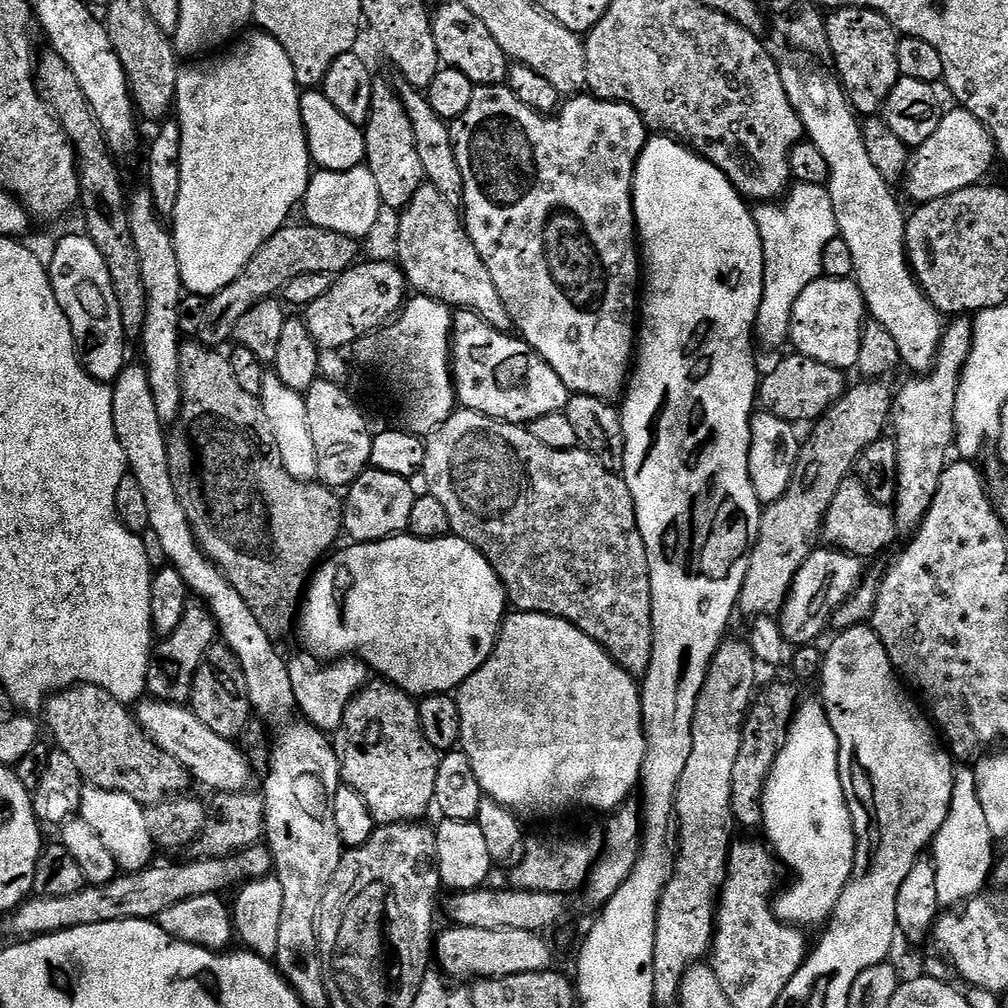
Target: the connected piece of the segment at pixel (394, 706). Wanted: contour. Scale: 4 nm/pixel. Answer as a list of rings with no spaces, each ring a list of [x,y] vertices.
[[[380,678],[373,679],[365,684],[360,689],[360,693],[352,699],[350,706],[346,706],[346,714],[342,718],[342,726],[334,733],[334,747],[338,754],[338,762],[340,763],[341,781],[358,794],[362,794],[362,802],[366,802],[366,806],[370,810],[370,814],[376,819],[377,825],[406,824],[409,822],[420,822],[425,819],[423,816],[427,814],[428,808],[430,812],[430,809],[433,807],[434,778],[440,765],[441,753],[437,752],[434,746],[430,746],[430,742],[426,742],[426,734],[422,734],[422,730],[420,729],[420,709],[417,701],[409,696],[408,693]]]

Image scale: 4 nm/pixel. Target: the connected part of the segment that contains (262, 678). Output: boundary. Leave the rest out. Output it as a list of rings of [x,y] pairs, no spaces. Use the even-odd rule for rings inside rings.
[[[129,362],[124,365],[122,374],[111,385],[112,405],[114,406],[114,430],[118,434],[118,442],[122,442],[122,450],[126,450],[128,470],[131,479],[136,479],[140,487],[140,496],[144,499],[144,512],[148,515],[148,524],[164,551],[164,556],[171,567],[176,568],[182,581],[193,597],[199,598],[206,607],[212,611],[216,619],[219,639],[232,651],[234,658],[238,658],[238,666],[242,666],[242,674],[246,674],[246,690],[252,703],[253,713],[264,720],[288,720],[297,715],[296,699],[294,698],[294,686],[290,683],[290,670],[288,660],[280,657],[277,645],[258,626],[258,618],[254,618],[254,612],[246,606],[238,590],[230,586],[226,574],[211,558],[198,546],[194,538],[194,530],[186,518],[186,510],[182,510],[182,502],[178,502],[178,494],[174,494],[174,478],[170,478],[170,458],[168,457],[168,437],[166,435],[165,421],[158,418],[158,406],[154,406],[154,390],[150,390],[150,378],[148,369],[140,362]]]

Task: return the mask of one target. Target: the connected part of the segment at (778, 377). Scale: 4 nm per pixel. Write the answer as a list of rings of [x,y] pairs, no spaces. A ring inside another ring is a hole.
[[[791,354],[780,360],[767,373],[763,373],[758,389],[758,404],[763,411],[774,414],[789,422],[808,420],[815,422],[844,397],[846,383],[845,373],[834,366],[826,366],[822,362],[814,362],[814,358],[806,358],[799,354]]]

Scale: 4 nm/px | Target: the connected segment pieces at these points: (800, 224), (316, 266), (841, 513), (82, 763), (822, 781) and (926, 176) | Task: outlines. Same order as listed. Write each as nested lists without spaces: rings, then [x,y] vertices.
[[[796,184],[779,202],[760,202],[755,205],[756,225],[762,238],[764,281],[762,302],[758,306],[754,340],[764,348],[780,348],[790,340],[790,322],[794,302],[810,282],[824,276],[822,250],[826,242],[838,235],[830,194],[823,184]]]
[[[307,222],[289,223],[266,241],[246,262],[242,274],[230,282],[222,290],[218,290],[208,302],[206,322],[202,322],[202,330],[198,337],[199,343],[207,348],[223,349],[227,340],[231,341],[236,335],[238,321],[244,317],[258,302],[273,299],[298,274],[327,274],[337,277],[341,272],[357,263],[357,241],[346,234],[338,234],[334,230],[322,230]]]
[[[846,478],[830,502],[830,510],[824,515],[822,540],[827,547],[838,548],[849,552],[851,556],[869,558],[887,550],[895,540],[898,525],[893,509],[886,504],[878,503],[870,493],[868,486],[859,478]]]
[[[78,684],[49,695],[48,702],[42,709],[43,716],[43,723],[46,728],[48,723],[48,728],[56,739],[55,747],[70,756],[74,766],[78,766],[81,778],[93,788],[130,794],[130,798],[138,803],[151,806],[169,799],[170,794],[183,793],[187,789],[184,787],[190,784],[188,771],[174,757],[166,754],[166,750],[159,748],[150,737],[144,735],[129,705],[115,700],[98,686]]]
[[[805,699],[803,703],[797,707],[796,716],[792,720],[792,725],[788,728],[788,733],[784,738],[782,750],[770,770],[768,781],[764,787],[764,823],[762,828],[763,831],[768,831],[768,837],[766,837],[767,843],[770,845],[771,851],[778,857],[779,863],[783,865],[783,867],[785,864],[786,867],[792,868],[793,874],[796,875],[796,881],[793,882],[792,888],[786,889],[784,893],[781,891],[779,895],[775,897],[774,911],[778,920],[783,920],[784,923],[793,926],[820,923],[820,925],[823,925],[825,921],[831,917],[832,911],[836,909],[840,891],[846,886],[846,882],[850,878],[852,867],[854,866],[854,858],[856,857],[856,835],[854,834],[854,826],[850,818],[848,803],[844,797],[844,791],[842,790],[842,778],[840,777],[840,767],[838,766],[838,738],[830,726],[823,703],[821,703],[819,699],[807,700],[808,699]]]
[[[959,106],[953,107],[953,112],[945,111],[938,122],[938,130],[926,138],[926,142],[915,145],[910,156],[910,163],[903,181],[902,188],[908,191],[908,196],[916,200],[917,205],[930,202],[934,198],[942,198],[946,194],[954,194],[958,190],[972,188],[985,179],[984,176],[992,168],[992,163],[997,163],[998,153],[996,142],[992,138],[992,133],[987,124],[983,124],[974,114],[970,114],[966,109]]]

